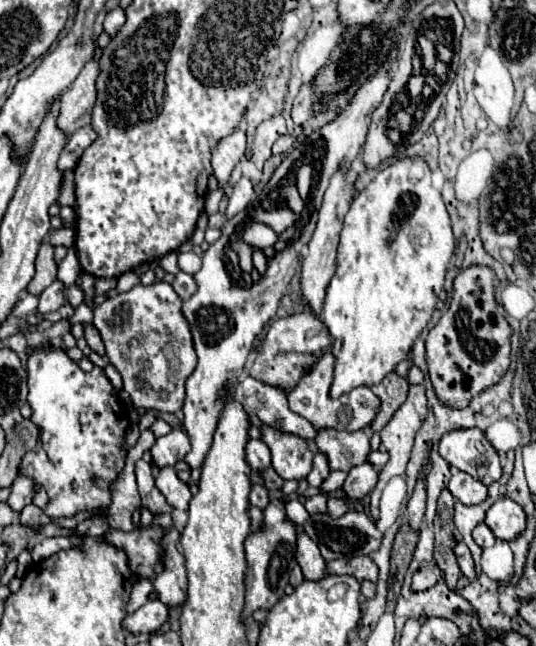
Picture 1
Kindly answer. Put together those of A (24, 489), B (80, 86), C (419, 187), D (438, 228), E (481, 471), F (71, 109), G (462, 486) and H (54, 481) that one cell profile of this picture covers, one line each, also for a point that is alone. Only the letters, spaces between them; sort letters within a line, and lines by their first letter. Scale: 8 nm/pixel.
A
B F
C D
E
G
H

